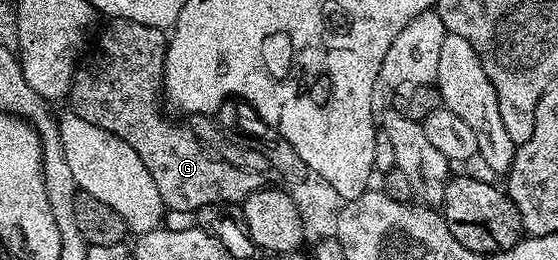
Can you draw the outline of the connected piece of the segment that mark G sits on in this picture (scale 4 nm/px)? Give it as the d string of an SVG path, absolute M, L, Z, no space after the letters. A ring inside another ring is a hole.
M115 17L105 23L88 56L74 73L69 108L88 123L118 136L140 155L167 210L193 214L205 205L234 207L255 193L263 184L263 174L244 171L221 161L198 142L185 124L173 125L168 118L162 117L160 94L167 34L132 19Z

